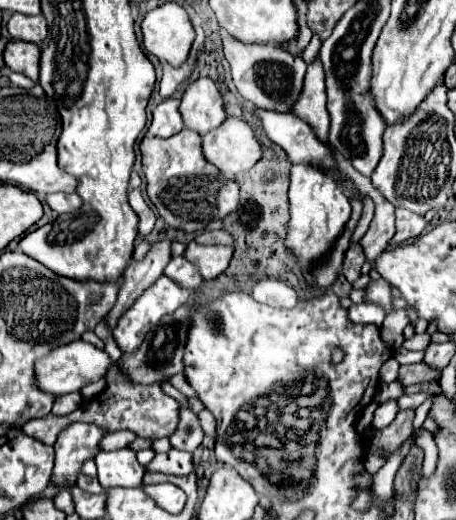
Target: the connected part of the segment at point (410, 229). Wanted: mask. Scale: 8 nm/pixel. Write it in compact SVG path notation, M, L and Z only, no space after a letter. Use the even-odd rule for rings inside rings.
M397 209L397 233L395 233L391 245L417 237L425 229L425 225L427 225L427 221L421 215L415 215L407 209Z

